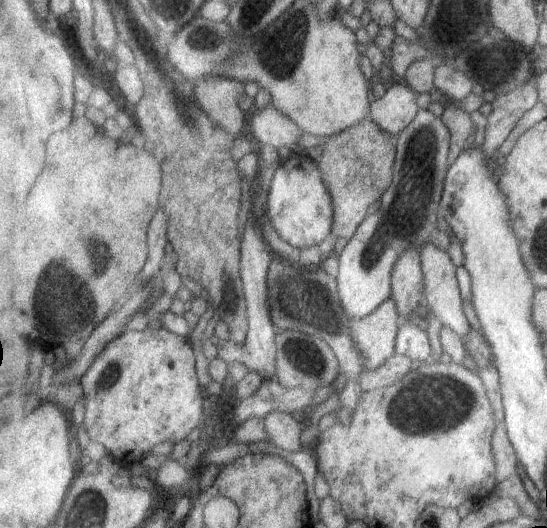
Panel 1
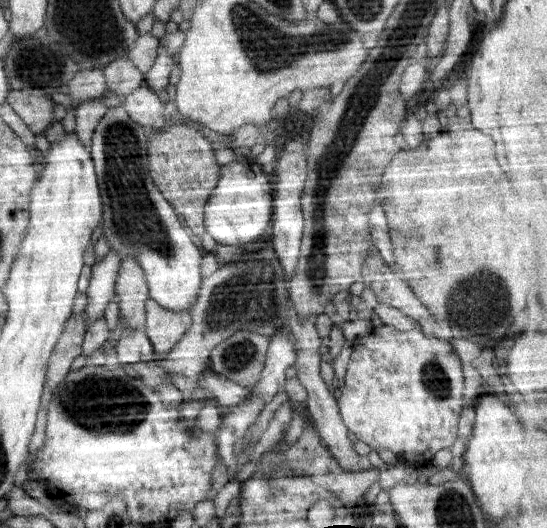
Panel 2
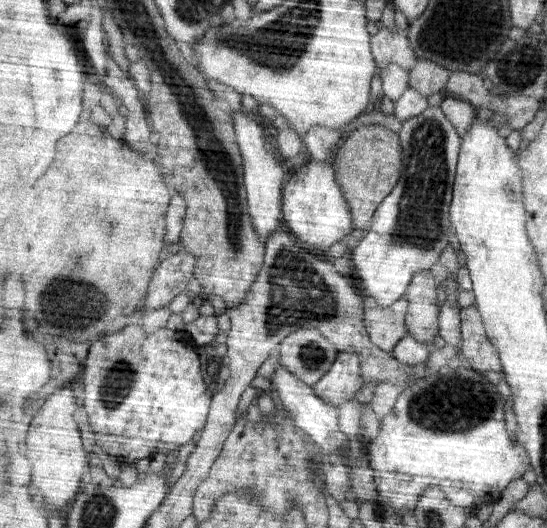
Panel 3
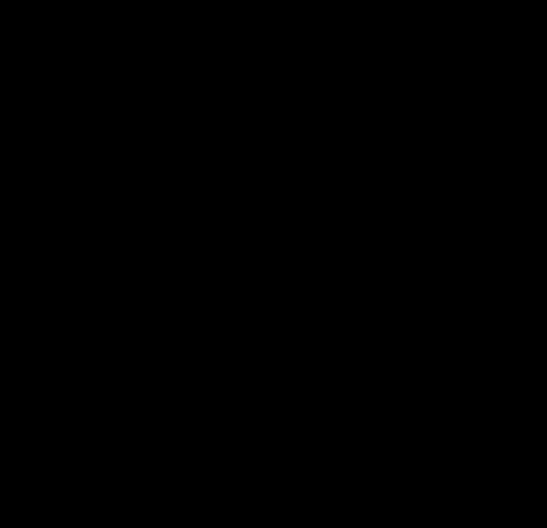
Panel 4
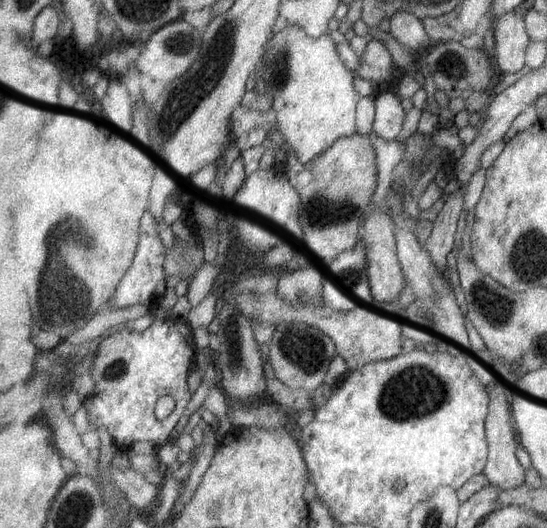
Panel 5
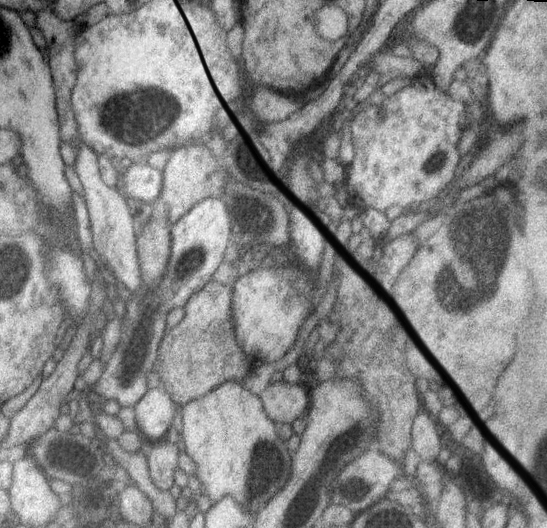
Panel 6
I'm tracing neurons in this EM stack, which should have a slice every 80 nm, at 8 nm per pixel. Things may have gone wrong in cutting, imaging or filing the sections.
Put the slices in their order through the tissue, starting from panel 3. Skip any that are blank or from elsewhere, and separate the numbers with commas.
3, 2, 1, 6, 5

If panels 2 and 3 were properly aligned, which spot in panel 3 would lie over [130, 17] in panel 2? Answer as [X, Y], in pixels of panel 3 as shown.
[416, 17]

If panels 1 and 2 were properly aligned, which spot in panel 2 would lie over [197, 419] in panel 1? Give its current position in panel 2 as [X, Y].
[349, 419]

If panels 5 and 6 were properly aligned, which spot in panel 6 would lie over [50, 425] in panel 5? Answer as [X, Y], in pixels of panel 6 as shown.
[502, 106]

